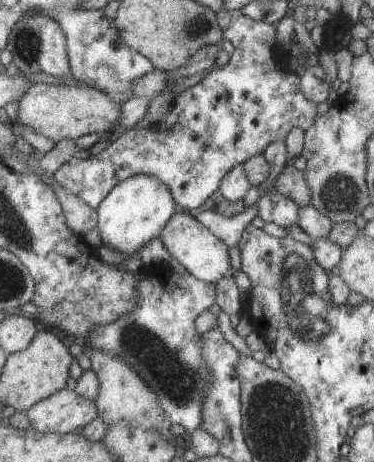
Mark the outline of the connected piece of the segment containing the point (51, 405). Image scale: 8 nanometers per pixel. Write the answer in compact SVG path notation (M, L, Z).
M60 389L57 393L51 394L42 400L36 401L29 409L26 409L27 419L32 425L31 428L41 433L51 432L66 434L77 427L83 427L90 421L99 417L98 409L94 401L79 395L75 390Z

